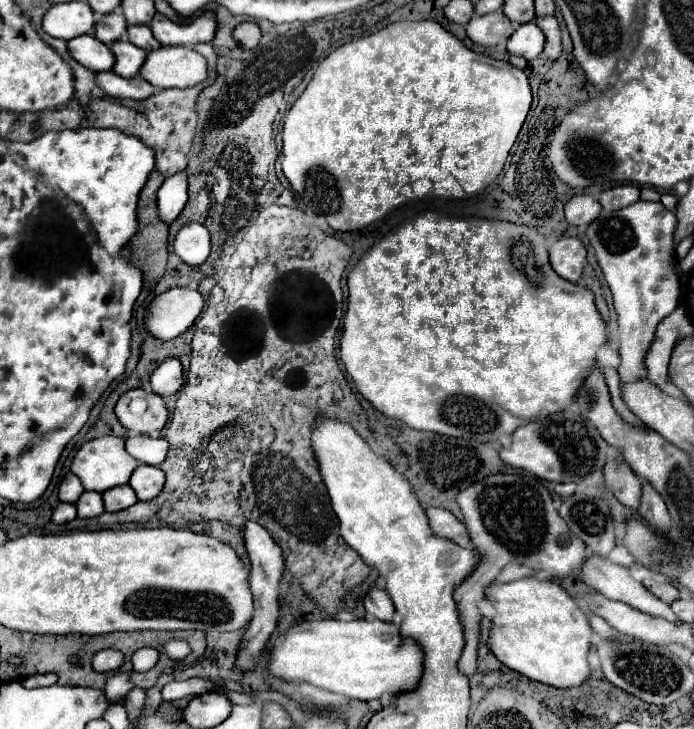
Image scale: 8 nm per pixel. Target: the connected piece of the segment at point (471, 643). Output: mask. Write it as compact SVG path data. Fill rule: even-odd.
M494 474L488 476L458 496L458 506L462 508L464 522L468 524L474 548L480 550L480 568L466 578L456 590L456 602L460 608L462 624L466 628L466 648L460 658L460 670L468 676L476 672L476 650L478 650L478 626L480 608L478 602L484 598L482 590L486 582L496 580L496 572L510 562L524 564L534 570L548 570L554 578L568 578L580 572L582 562L588 558L584 542L576 538L560 518L552 504L552 496L538 478L530 474Z

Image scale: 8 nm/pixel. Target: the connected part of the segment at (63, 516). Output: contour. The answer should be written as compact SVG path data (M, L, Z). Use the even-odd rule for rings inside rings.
M58 504L58 508L52 514L52 522L66 524L76 518L76 506L74 504Z

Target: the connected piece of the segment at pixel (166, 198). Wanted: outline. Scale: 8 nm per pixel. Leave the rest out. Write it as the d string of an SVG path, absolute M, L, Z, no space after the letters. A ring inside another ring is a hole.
M176 172L174 176L168 176L164 180L164 184L158 190L158 210L160 210L160 218L166 224L172 224L178 214L184 210L188 200L188 174L184 172Z

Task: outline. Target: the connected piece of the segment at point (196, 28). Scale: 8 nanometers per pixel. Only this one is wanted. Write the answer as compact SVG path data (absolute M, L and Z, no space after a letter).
M206 10L194 20L186 22L174 22L166 18L164 14L156 14L154 20L150 22L154 38L162 46L196 46L204 42L212 42L214 34L218 30L218 20L216 20L216 10Z

